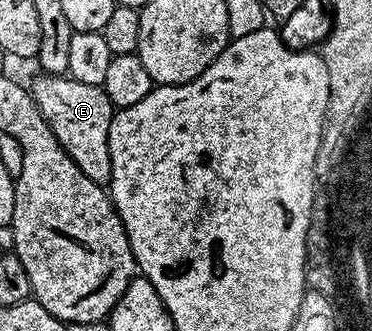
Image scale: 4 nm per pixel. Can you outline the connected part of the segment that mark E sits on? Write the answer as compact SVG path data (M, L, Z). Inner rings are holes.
M42 73L39 76L35 83L29 84L30 93L44 121L48 121L52 133L56 133L56 141L60 141L68 157L80 165L84 177L92 177L92 181L103 185L109 184L112 157L108 153L108 129L114 120L114 102L102 86L84 85L84 81L76 81L66 75Z

